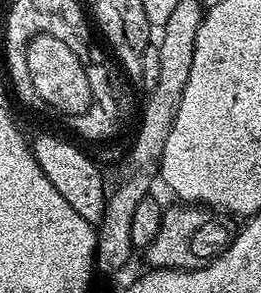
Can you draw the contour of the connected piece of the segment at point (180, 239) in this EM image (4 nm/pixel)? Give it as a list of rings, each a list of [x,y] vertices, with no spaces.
[[[201,204],[167,205],[162,212],[160,232],[150,246],[145,247],[146,266],[155,270],[198,270],[206,266],[217,254],[221,254],[232,241],[232,229],[226,222],[222,222],[223,215]]]

